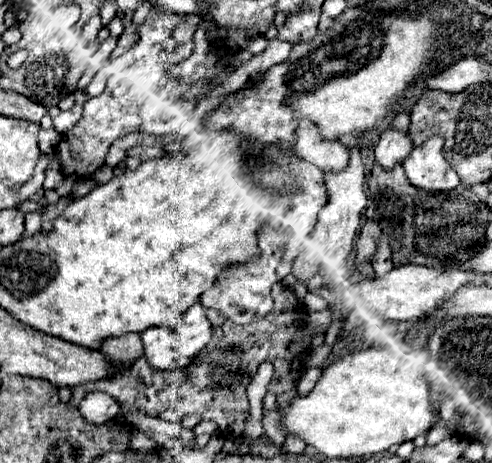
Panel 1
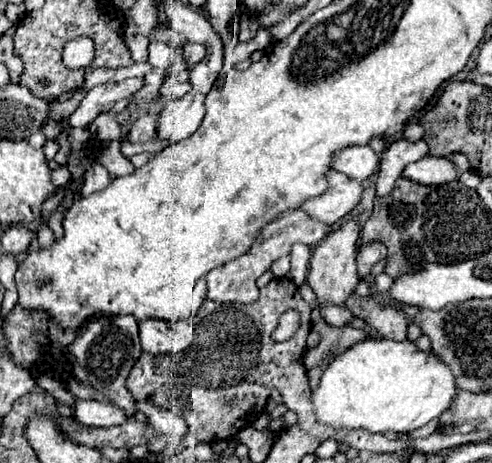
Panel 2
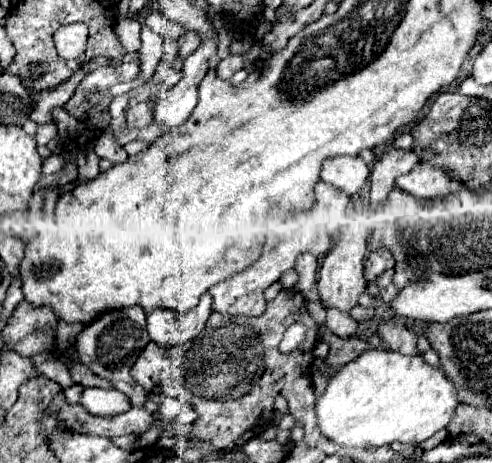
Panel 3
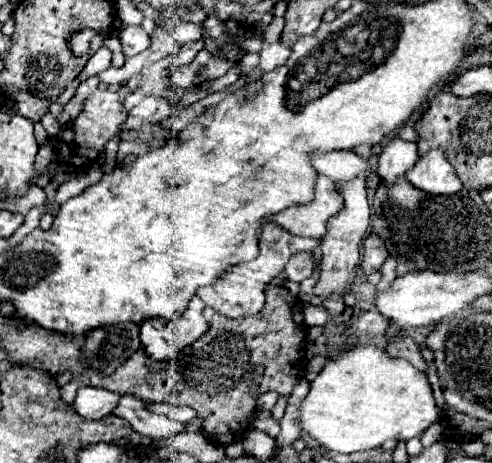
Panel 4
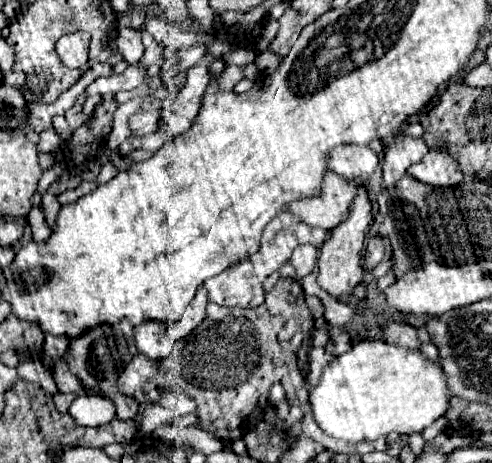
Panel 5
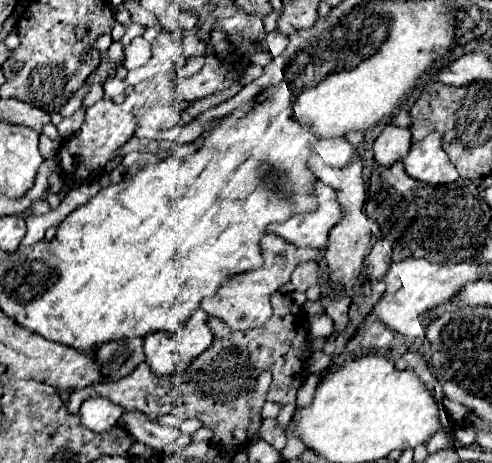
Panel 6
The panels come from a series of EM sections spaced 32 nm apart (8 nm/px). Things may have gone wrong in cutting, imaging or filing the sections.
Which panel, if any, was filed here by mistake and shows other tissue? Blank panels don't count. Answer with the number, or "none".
none

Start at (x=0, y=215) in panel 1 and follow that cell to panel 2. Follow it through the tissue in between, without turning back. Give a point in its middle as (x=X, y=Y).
(x=16, y=240)

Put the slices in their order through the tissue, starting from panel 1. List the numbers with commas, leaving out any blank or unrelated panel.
1, 6, 4, 5, 3, 2

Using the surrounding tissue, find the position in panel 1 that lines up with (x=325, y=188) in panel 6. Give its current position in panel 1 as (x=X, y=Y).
(x=315, y=173)

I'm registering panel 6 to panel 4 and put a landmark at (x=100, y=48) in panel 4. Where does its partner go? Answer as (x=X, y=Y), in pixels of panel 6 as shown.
(x=105, y=59)

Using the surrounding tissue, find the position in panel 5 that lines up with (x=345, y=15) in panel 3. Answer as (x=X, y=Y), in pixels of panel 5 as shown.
(x=356, y=6)

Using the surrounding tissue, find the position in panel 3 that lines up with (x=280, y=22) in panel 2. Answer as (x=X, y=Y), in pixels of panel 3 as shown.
(x=272, y=34)

